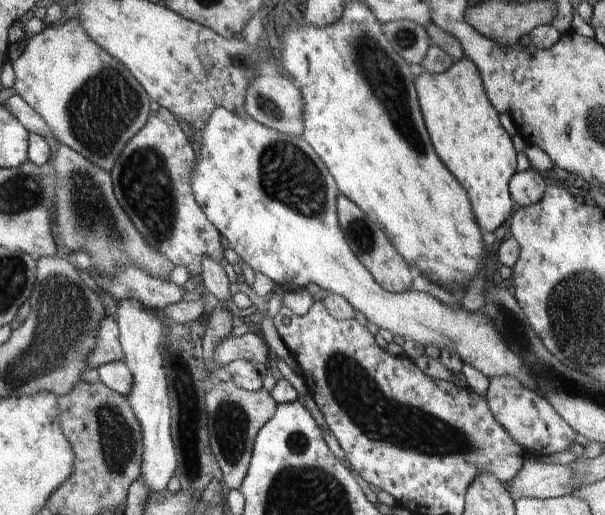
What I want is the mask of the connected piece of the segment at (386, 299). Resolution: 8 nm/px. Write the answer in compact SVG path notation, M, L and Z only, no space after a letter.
M216 108L200 132L200 156L190 176L191 188L205 216L227 238L230 248L253 270L262 272L282 289L305 287L315 282L319 288L342 296L356 312L387 332L403 336L426 346L436 346L455 352L462 363L469 364L487 378L508 376L516 378L525 388L545 397L524 360L511 350L490 318L481 310L469 312L463 306L453 309L429 293L409 289L392 293L375 282L371 273L359 262L349 248L339 226L336 198L339 193L335 179L312 146L303 138L291 138L271 130L249 115L235 116L230 110Z

